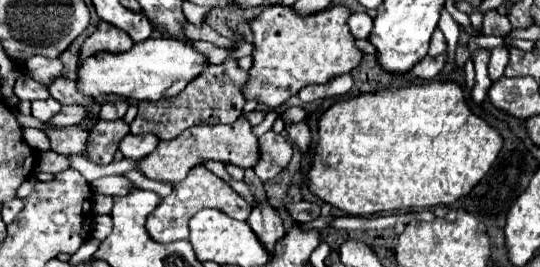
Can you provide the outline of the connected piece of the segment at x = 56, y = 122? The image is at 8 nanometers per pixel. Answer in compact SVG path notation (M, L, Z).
M63 106L61 112L51 118L51 124L53 126L73 126L73 124L79 124L81 120L85 120L89 114L89 106Z

